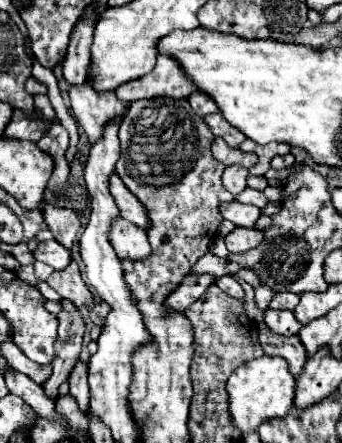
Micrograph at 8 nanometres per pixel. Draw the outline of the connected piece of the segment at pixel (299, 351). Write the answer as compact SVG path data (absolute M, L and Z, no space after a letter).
M260 324L258 330L260 330L260 344L262 344L264 352L270 354L270 356L286 358L286 362L290 366L290 372L294 376L302 374L308 356L306 356L306 348L302 346L300 338L298 336L280 336L280 334L274 334L264 324Z

